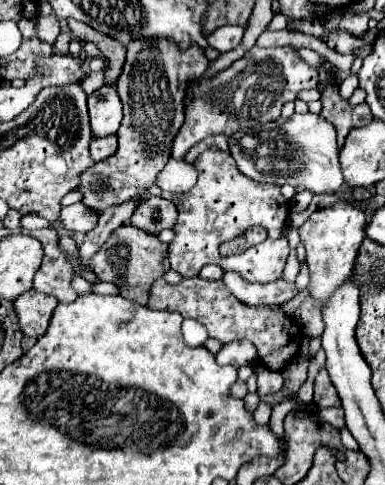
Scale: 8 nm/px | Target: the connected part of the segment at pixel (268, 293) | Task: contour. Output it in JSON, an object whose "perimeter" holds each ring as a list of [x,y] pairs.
{"perimeter":[[[224,272],[224,284],[228,290],[246,306],[278,306],[292,300],[298,290],[286,280],[276,280],[268,284],[250,284],[234,272]]]}

